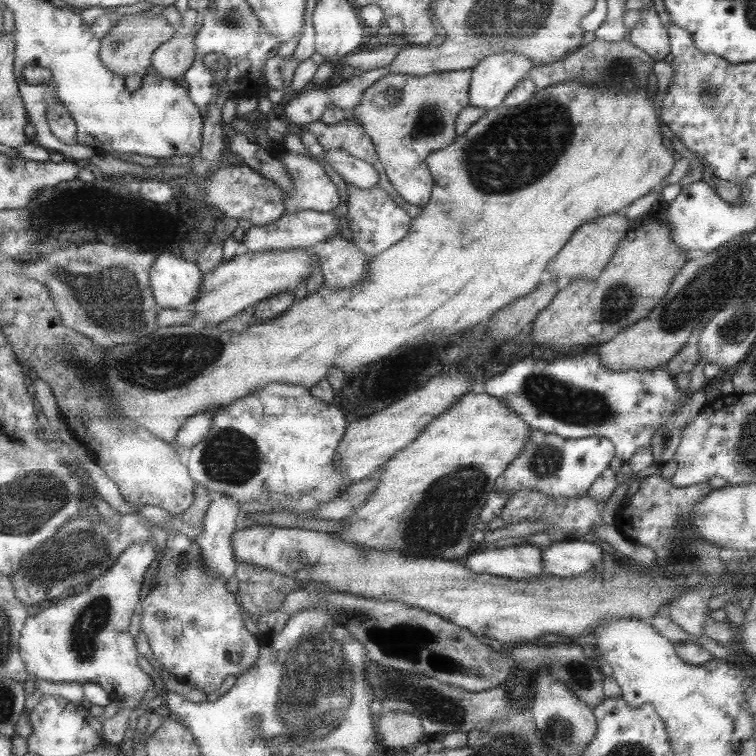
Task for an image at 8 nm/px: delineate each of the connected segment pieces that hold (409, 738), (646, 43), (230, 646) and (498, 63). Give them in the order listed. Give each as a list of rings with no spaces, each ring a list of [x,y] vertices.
[[[390,711],[378,718],[376,726],[381,746],[386,748],[412,747],[421,744],[426,738],[423,720],[404,711]]]
[[[649,6],[640,11],[640,20],[636,26],[629,29],[628,40],[640,50],[643,50],[647,55],[650,55],[654,61],[664,61],[664,58],[669,54],[669,32],[662,24],[658,12],[654,6]]]
[[[170,534],[167,542],[167,546],[164,552],[164,557],[161,560],[160,570],[158,573],[159,581],[157,585],[152,589],[151,594],[142,601],[142,631],[147,635],[151,648],[155,654],[155,658],[160,662],[160,664],[170,673],[174,674],[179,678],[180,682],[189,685],[192,688],[196,688],[203,691],[206,694],[212,694],[218,692],[222,688],[222,684],[226,682],[228,676],[239,676],[243,672],[252,669],[252,666],[256,665],[258,658],[260,658],[260,646],[262,645],[262,640],[259,635],[252,634],[246,626],[246,620],[244,620],[244,613],[242,604],[238,601],[237,594],[230,592],[228,588],[228,582],[224,578],[215,578],[209,574],[209,567],[207,566],[202,546],[190,538],[188,534]]]
[[[500,51],[479,63],[471,69],[471,91],[469,102],[471,106],[482,108],[486,111],[496,109],[502,105],[506,96],[528,75],[528,72],[535,64],[531,62],[524,53],[518,51]]]

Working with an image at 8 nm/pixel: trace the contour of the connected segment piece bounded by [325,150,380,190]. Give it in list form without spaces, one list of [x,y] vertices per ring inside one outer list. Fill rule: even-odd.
[[[327,150],[325,159],[346,182],[364,190],[378,187],[380,173],[370,162],[350,154],[346,150]]]

